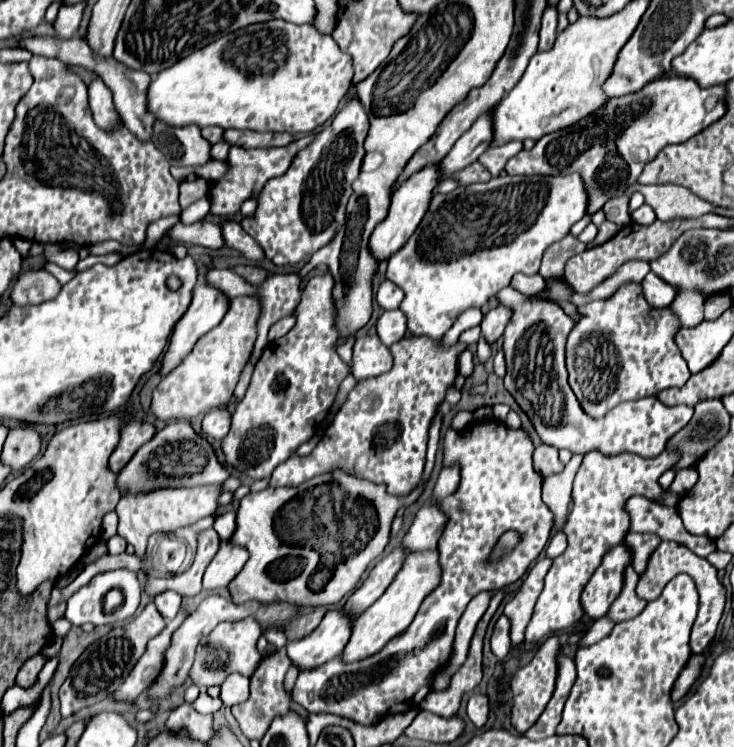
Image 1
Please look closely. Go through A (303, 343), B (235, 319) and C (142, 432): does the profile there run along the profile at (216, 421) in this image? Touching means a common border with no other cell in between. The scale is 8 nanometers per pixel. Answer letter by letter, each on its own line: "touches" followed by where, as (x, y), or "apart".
A: touches (229, 428)
B: touches (212, 409)
C: apart

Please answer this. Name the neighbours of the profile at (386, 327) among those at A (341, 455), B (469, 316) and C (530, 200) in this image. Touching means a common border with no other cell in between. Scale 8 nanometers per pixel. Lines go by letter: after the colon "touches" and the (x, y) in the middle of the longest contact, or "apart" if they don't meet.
A: touches (396, 341)
B: apart
C: touches (404, 316)

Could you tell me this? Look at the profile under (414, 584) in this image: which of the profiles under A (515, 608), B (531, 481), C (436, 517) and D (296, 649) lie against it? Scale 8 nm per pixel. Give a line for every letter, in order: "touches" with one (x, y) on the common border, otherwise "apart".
A: apart
B: touches (411, 622)
C: touches (421, 550)
D: touches (349, 638)

